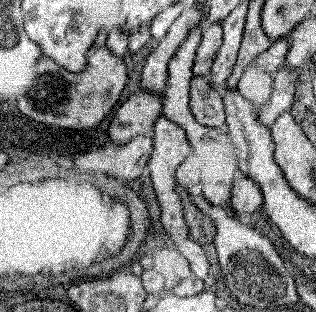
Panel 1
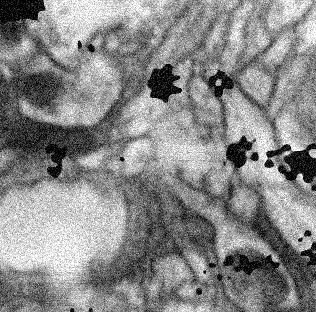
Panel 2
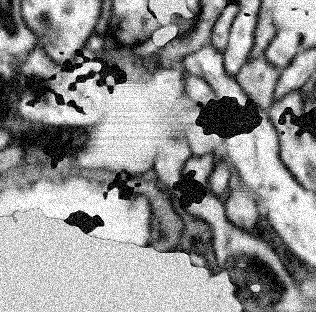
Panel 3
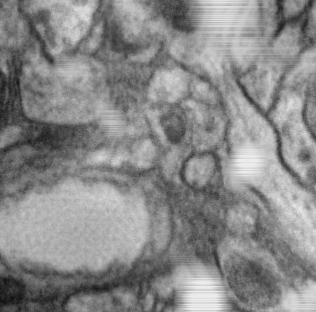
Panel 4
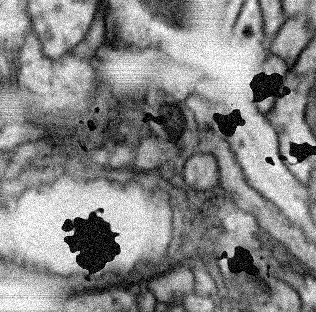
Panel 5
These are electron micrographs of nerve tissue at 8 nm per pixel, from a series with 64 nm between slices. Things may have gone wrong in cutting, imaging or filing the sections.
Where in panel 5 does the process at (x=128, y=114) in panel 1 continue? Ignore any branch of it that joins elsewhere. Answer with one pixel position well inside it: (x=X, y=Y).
(x=178, y=80)

